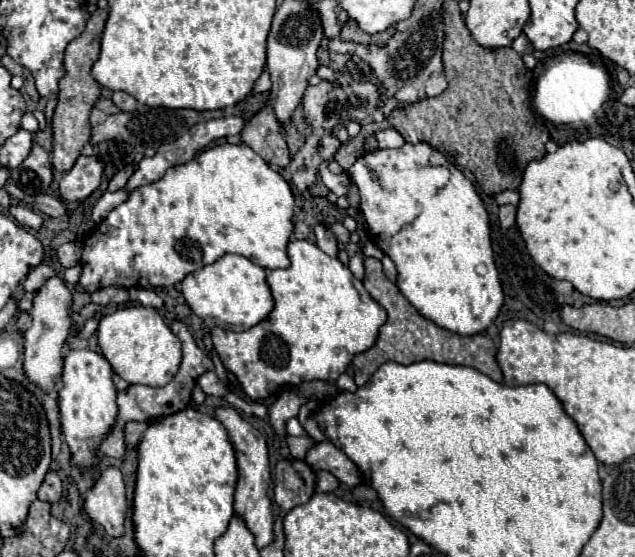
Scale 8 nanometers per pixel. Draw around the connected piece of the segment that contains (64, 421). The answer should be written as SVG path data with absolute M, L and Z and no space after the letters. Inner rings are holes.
M71 349L63 359L63 387L59 391L59 411L61 411L61 425L65 433L65 441L71 449L71 463L77 467L93 467L95 465L95 449L107 435L107 427L115 423L117 407L115 395L117 389L111 381L113 369L109 361L91 349Z

